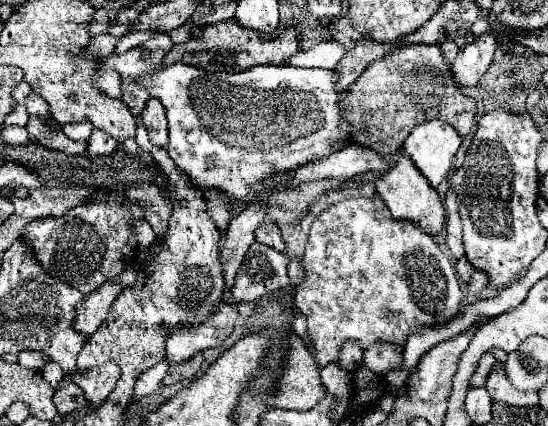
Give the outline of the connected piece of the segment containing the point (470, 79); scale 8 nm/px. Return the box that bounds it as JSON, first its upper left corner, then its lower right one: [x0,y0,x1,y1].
[451,33,497,85]

